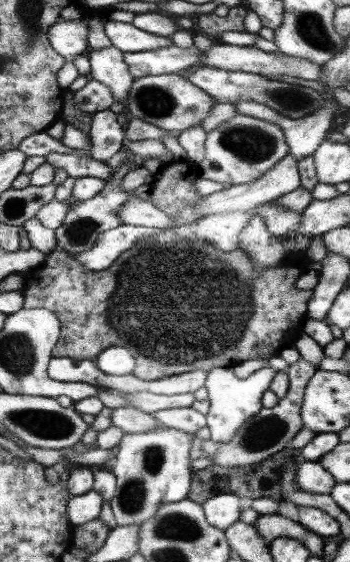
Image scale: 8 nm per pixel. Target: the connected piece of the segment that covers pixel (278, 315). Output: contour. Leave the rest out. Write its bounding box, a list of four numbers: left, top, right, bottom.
[22,161,314,381]

